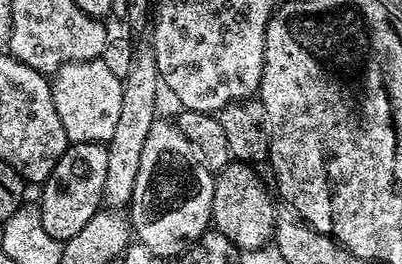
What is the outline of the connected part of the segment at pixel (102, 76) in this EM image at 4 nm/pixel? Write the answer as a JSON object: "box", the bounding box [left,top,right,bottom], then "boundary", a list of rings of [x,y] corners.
{"box":[51,57,123,143],"boundary":[[[101,57],[67,62],[51,75],[54,109],[58,111],[58,120],[66,128],[69,143],[102,142],[108,143],[114,136],[114,127],[118,124],[118,115],[122,109],[123,81],[106,68]]]}

